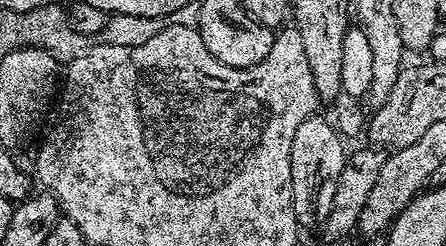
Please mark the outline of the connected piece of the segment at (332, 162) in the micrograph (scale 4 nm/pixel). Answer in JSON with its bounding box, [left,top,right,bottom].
[292,116,348,228]

